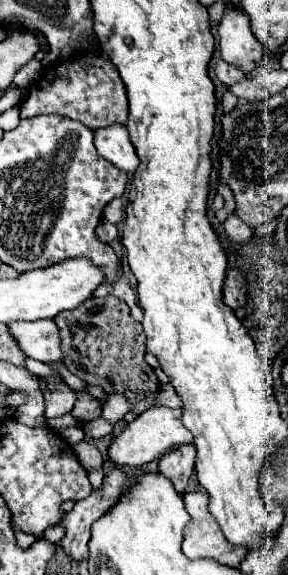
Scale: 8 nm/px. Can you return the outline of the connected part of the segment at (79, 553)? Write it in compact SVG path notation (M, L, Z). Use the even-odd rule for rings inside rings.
M112 469L100 489L94 489L92 495L86 499L76 501L74 509L66 513L60 525L66 529L64 539L60 541L62 549L72 559L86 559L88 557L88 541L90 541L90 525L106 515L126 493L128 489L128 473L122 469Z

